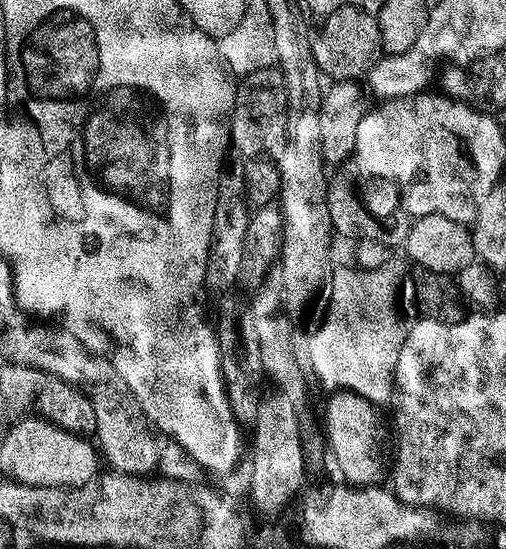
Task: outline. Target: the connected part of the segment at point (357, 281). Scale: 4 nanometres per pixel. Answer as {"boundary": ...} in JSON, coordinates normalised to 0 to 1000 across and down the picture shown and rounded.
{"boundary":[[[779,483],[713,492],[704,486],[662,485],[656,494],[656,517],[668,525],[668,563],[652,572],[632,592],[632,599],[613,605],[605,614],[583,605],[583,652],[603,661],[611,678],[621,679],[630,698],[646,712],[690,712],[702,721],[719,723],[741,738],[773,729],[781,714],[787,647],[798,628],[794,597],[783,585],[783,541],[791,519],[791,501]]]}

